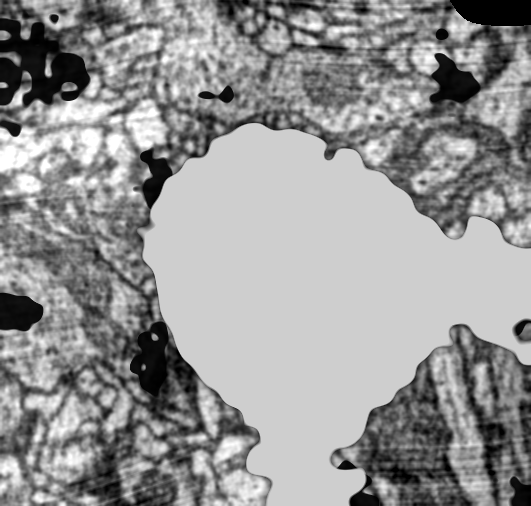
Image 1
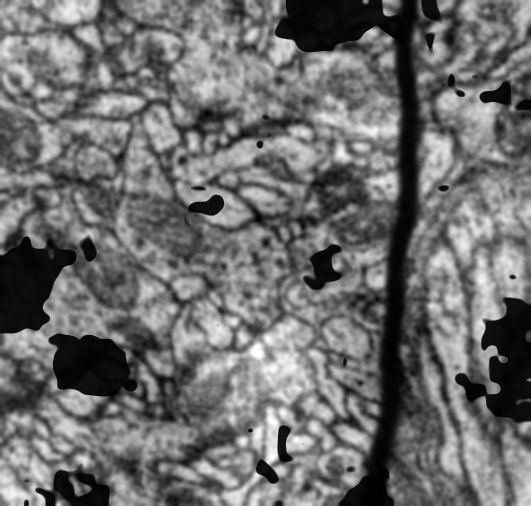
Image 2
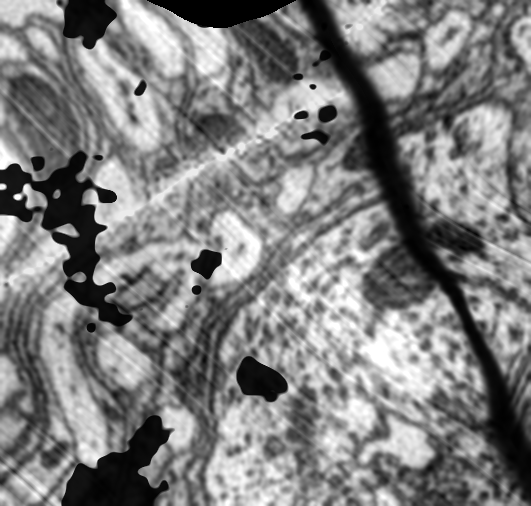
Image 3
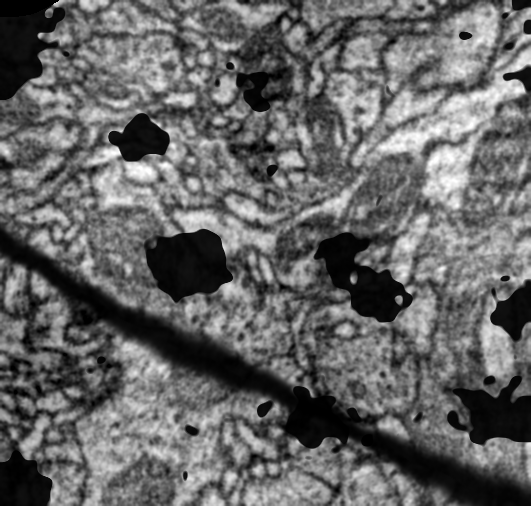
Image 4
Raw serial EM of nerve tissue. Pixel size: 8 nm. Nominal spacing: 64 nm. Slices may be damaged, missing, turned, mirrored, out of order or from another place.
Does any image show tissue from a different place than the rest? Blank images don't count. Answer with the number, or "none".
3

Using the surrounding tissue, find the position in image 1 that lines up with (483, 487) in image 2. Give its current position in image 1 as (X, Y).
(502, 482)

